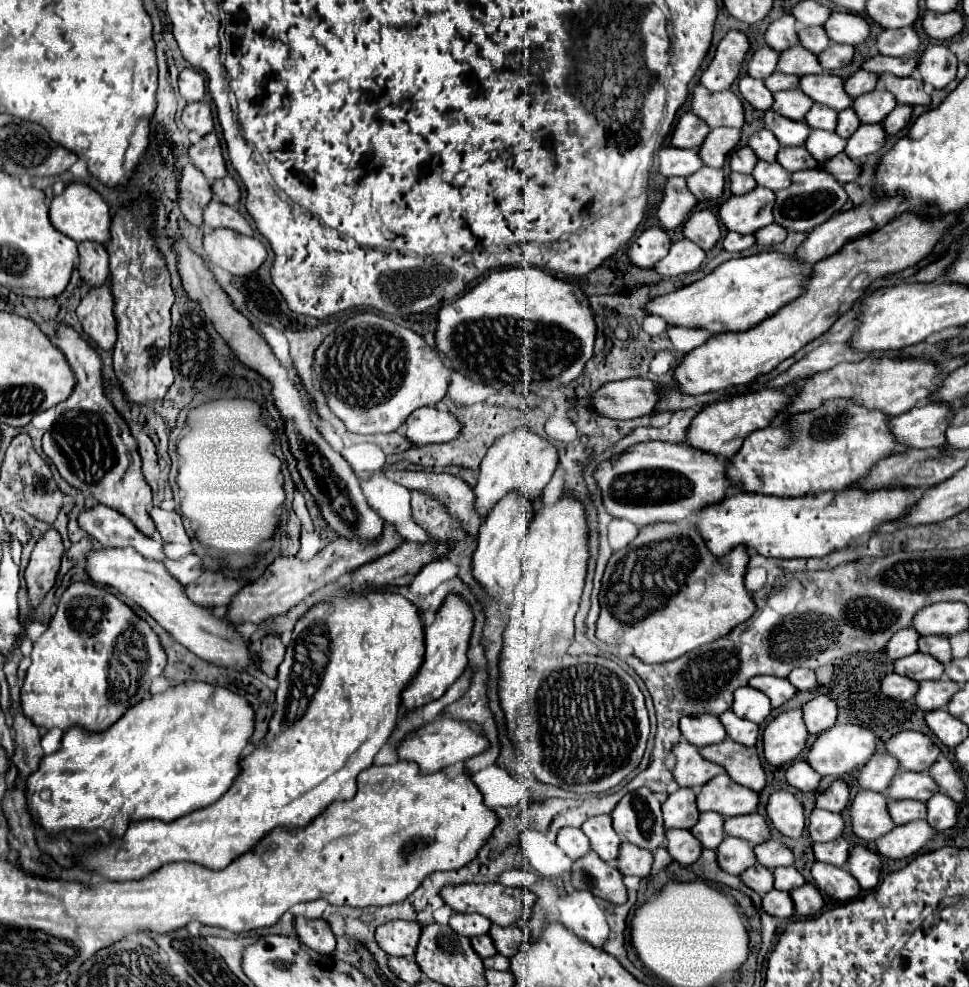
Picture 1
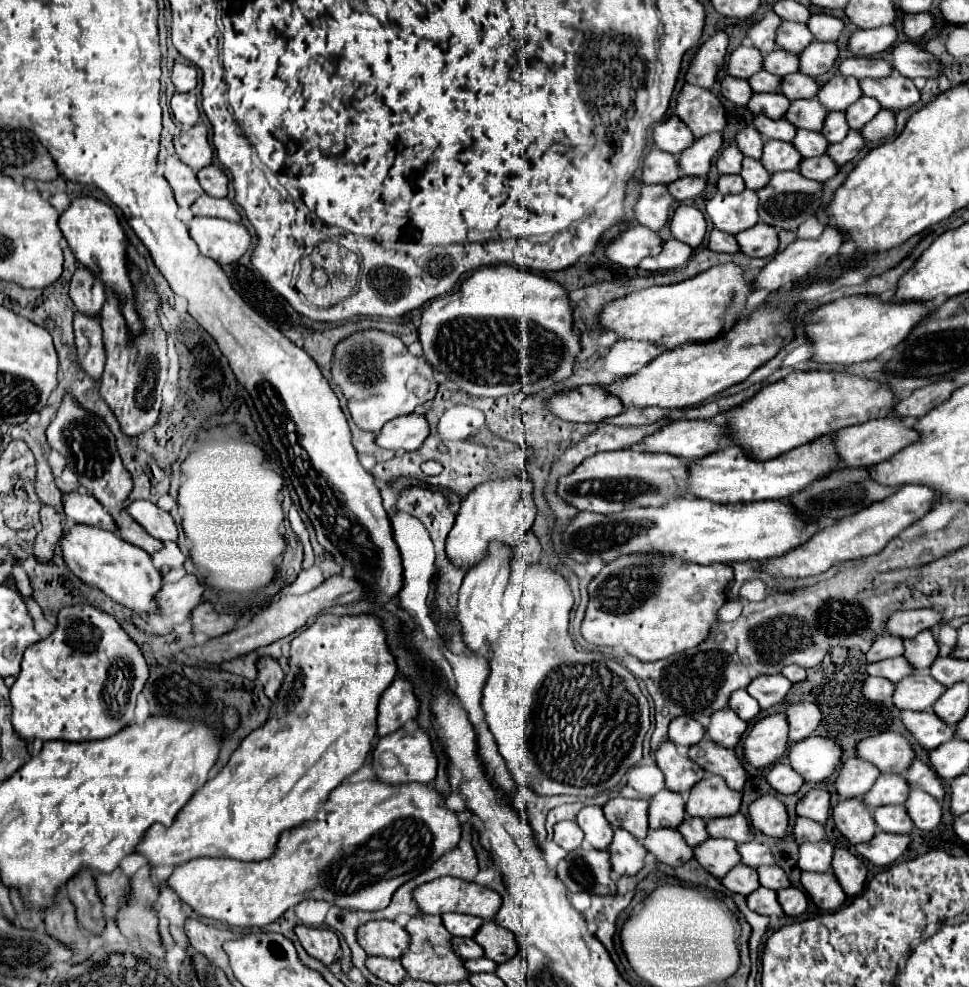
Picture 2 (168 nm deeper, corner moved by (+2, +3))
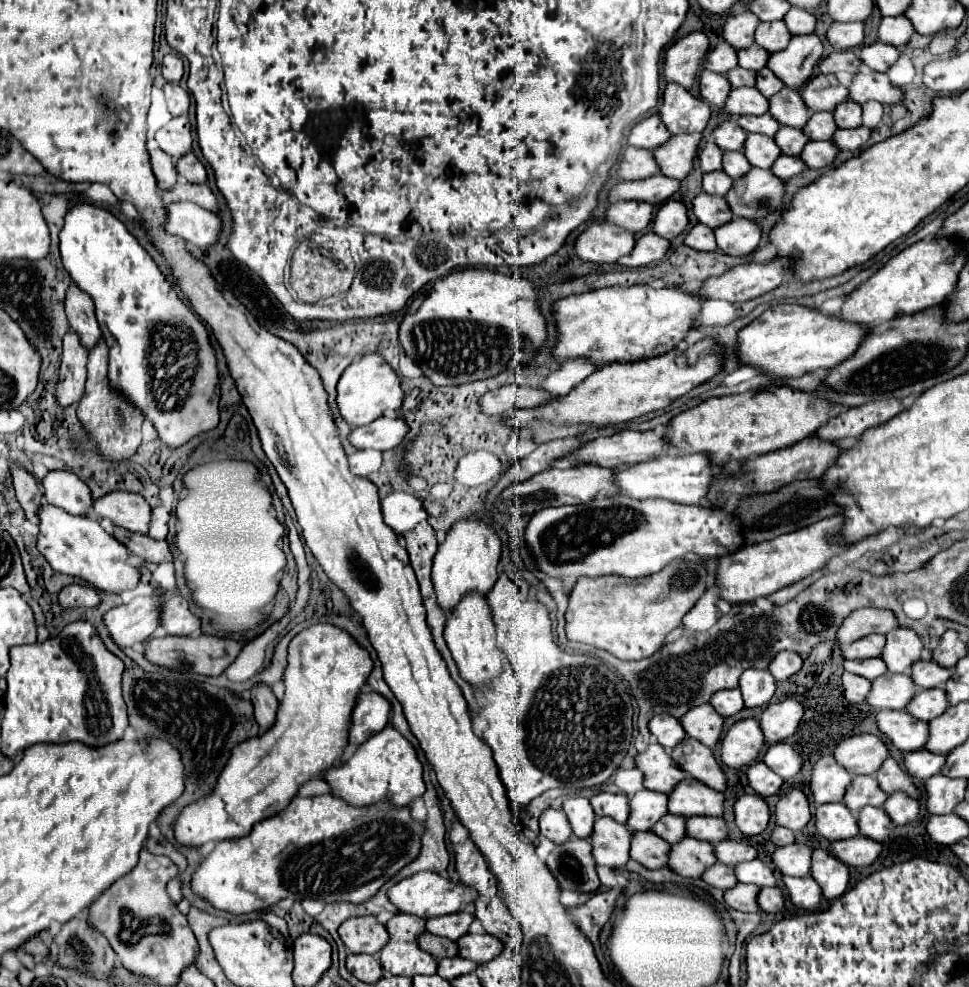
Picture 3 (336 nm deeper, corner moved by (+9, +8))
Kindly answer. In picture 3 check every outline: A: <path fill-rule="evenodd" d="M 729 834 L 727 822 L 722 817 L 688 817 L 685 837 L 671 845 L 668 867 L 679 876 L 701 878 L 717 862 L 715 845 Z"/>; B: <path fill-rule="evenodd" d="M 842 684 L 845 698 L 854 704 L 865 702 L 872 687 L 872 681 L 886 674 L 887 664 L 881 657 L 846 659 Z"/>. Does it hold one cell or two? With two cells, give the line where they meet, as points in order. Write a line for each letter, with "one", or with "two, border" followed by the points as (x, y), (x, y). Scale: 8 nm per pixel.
A: two, border (686, 835), (710, 841), (714, 845)
B: two, border (845, 671), (851, 671), (872, 680)

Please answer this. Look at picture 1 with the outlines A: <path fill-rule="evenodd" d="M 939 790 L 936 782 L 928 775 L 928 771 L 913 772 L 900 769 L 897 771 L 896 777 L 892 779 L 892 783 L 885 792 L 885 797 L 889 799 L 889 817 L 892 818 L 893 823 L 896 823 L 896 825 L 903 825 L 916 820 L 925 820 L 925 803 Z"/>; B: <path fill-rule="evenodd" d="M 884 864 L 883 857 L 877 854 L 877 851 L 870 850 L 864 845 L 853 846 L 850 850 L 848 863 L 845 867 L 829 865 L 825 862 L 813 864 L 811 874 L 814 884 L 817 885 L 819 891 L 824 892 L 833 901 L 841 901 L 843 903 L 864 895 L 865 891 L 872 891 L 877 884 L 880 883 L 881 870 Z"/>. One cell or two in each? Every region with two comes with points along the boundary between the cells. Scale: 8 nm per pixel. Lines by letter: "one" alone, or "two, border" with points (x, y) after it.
A: two, border (889, 801), (911, 798), (924, 803)
B: two, border (846, 865), (848, 871), (864, 891)

